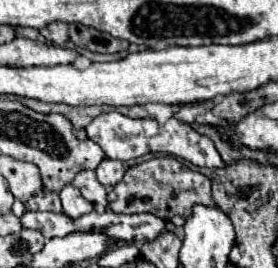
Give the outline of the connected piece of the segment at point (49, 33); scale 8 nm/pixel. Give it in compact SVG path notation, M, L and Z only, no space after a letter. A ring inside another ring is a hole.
M62 22L48 24L46 28L40 30L40 34L42 34L48 42L60 46L60 44L64 44L64 42L68 40L68 24L62 24Z

